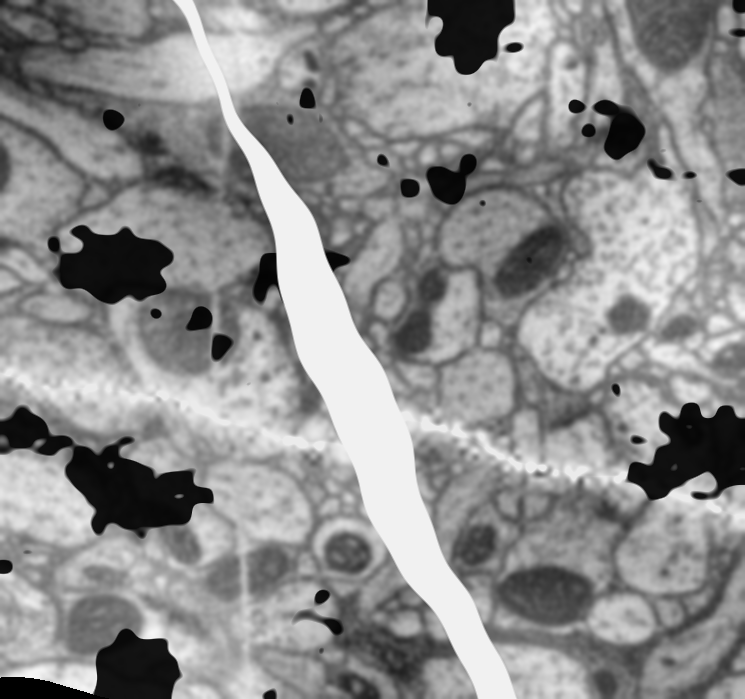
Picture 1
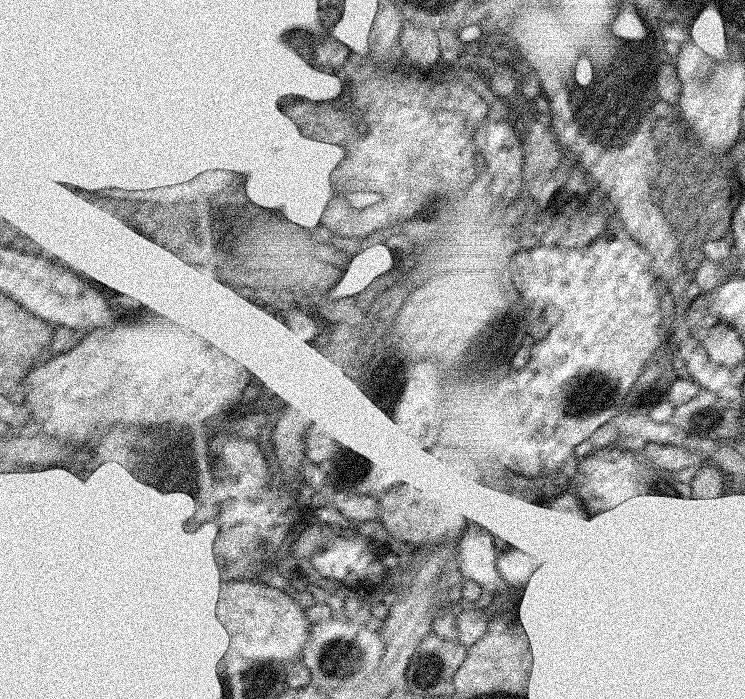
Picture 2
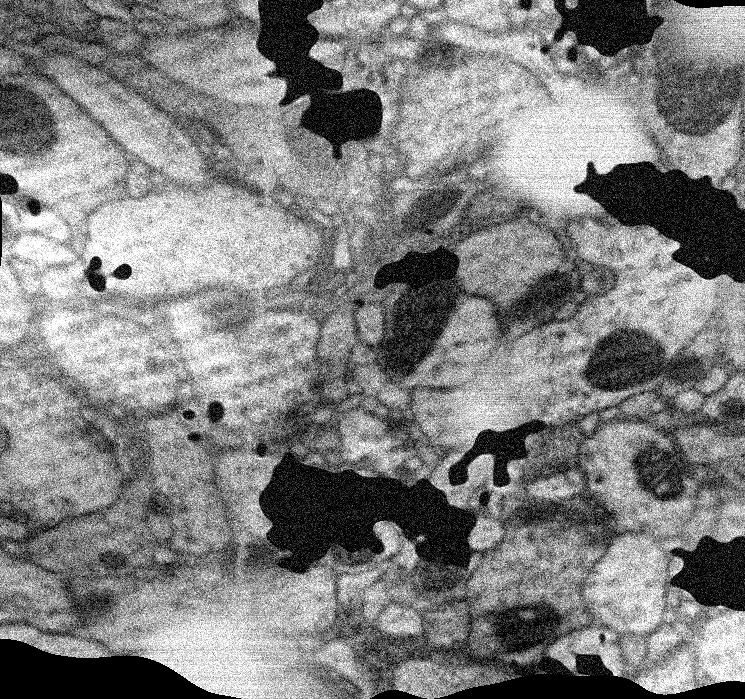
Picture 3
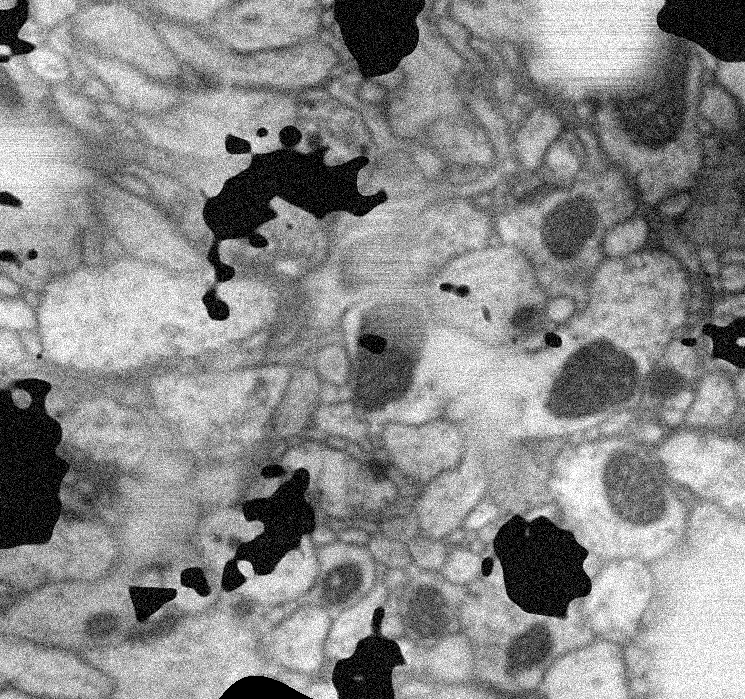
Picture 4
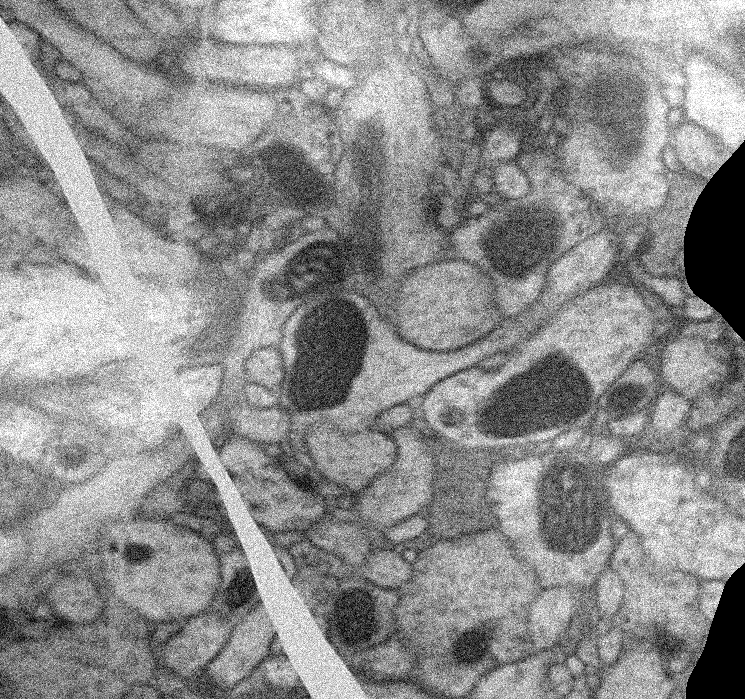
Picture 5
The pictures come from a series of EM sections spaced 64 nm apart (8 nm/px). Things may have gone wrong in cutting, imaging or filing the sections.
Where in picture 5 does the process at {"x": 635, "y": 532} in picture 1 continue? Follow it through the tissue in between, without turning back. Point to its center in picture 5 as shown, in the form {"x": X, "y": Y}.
{"x": 548, "y": 617}

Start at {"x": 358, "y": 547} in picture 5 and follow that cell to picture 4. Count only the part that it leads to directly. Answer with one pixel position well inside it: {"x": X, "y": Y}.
{"x": 431, "y": 555}

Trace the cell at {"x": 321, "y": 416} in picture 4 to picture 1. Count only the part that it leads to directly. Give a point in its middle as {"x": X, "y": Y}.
{"x": 426, "y": 377}

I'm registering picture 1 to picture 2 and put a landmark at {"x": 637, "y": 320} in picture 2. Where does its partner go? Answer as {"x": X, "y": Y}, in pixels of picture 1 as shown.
{"x": 679, "y": 245}

